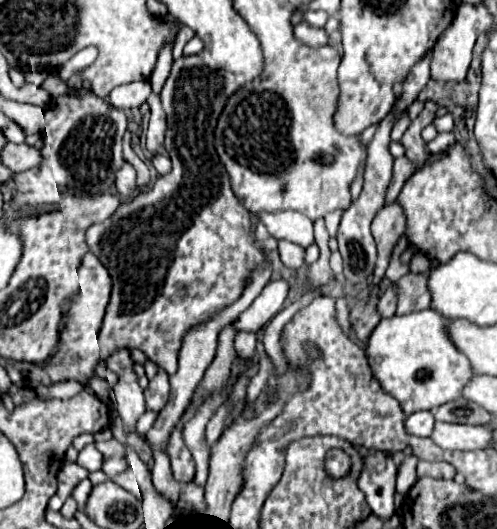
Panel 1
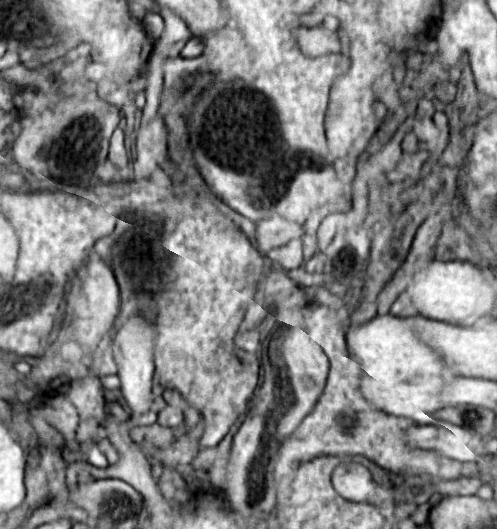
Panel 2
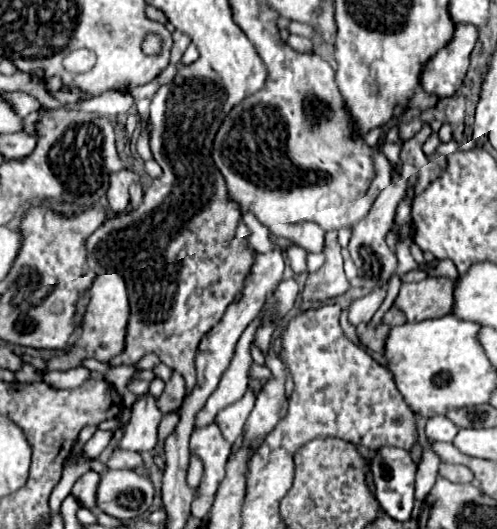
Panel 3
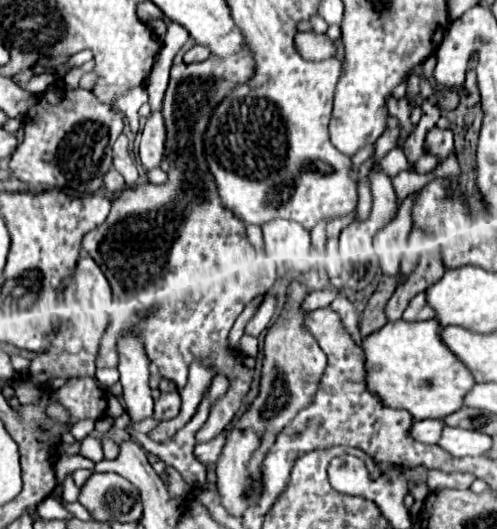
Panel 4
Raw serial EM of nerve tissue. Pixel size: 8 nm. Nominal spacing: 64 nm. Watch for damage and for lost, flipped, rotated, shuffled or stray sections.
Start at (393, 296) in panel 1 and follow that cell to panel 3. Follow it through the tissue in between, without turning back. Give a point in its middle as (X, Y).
(394, 318)

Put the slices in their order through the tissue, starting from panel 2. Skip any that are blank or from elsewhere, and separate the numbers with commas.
2, 4, 1, 3

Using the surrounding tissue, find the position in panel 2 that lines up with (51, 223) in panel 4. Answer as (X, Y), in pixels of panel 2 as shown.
(63, 227)

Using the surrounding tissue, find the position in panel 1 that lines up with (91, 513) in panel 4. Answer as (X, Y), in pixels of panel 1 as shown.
(90, 523)

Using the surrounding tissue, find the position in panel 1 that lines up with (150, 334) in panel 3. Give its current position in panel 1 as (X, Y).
(133, 326)

